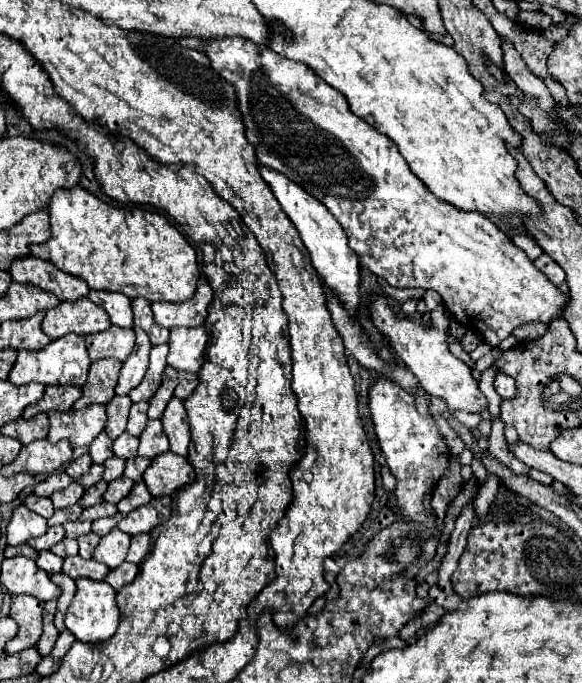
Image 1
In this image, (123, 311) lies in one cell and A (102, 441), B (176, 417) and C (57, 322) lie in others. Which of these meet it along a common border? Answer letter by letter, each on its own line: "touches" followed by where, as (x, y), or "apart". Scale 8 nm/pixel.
A: apart
B: apart
C: touches (101, 308)

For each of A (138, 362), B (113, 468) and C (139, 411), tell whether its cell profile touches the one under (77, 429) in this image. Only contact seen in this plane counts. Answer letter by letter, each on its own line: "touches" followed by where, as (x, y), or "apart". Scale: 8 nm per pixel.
A: apart
B: apart
C: apart

